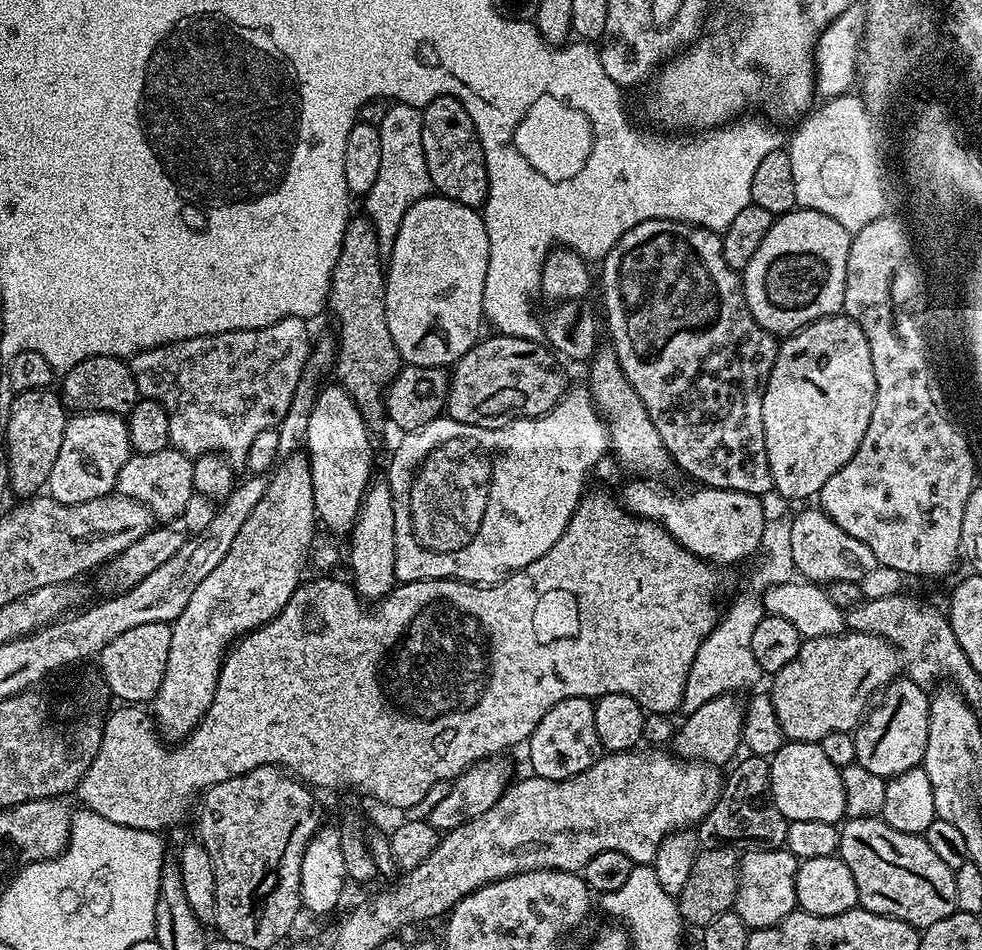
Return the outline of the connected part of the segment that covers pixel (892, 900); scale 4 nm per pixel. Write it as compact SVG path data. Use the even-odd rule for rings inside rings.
M879 815L845 819L839 829L838 855L850 866L850 874L854 874L859 907L900 920L917 930L926 929L957 911L956 873L930 850L923 835L894 830Z

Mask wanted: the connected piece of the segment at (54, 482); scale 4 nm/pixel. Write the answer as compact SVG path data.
M77 412L69 415L66 430L62 434L62 446L46 485L47 495L63 504L90 502L90 498L102 498L113 491L118 470L127 462L128 422L115 412Z

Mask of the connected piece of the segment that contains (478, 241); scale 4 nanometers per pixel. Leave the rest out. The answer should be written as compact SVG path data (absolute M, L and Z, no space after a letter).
M429 194L414 202L401 224L398 226L397 236L392 240L390 251L386 256L386 279L384 281L384 305L386 306L386 322L390 326L390 338L394 338L394 346L398 350L401 361L404 364L414 366L430 366L431 368L444 368L455 365L467 352L473 348L481 339L480 323L485 323L483 310L483 287L486 285L488 251L490 242L487 240L487 228L484 225L484 217L479 211L470 206L466 206L457 200L451 200L439 194Z

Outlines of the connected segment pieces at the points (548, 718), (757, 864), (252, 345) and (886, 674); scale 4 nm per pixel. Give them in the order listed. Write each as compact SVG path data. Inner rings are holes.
M570 696L546 710L526 741L531 771L547 780L569 780L594 766L602 755L598 730L594 730L594 703L587 696Z
M784 848L748 850L739 857L734 911L738 914L738 918L742 918L748 929L769 928L797 911L797 863L796 856Z
M283 316L282 319L275 320L270 326L240 328L236 332L219 332L213 336L192 336L189 340L175 340L172 344L161 344L158 348L148 348L144 352L136 353L130 360L136 391L145 400L158 401L166 410L168 442L171 447L184 452L189 458L205 456L208 452L214 452L223 456L233 466L243 465L248 459L250 442L254 442L254 438L258 438L258 434L279 426L282 418L286 418L286 410L290 410L290 402L294 398L294 390L298 386L298 382L304 379L304 367L308 361L310 351L308 324L309 321L303 316Z
M845 630L836 636L805 639L794 662L786 662L771 677L772 705L785 741L818 742L826 734L852 732L866 715L868 699L897 679L901 668L896 649L871 632Z

